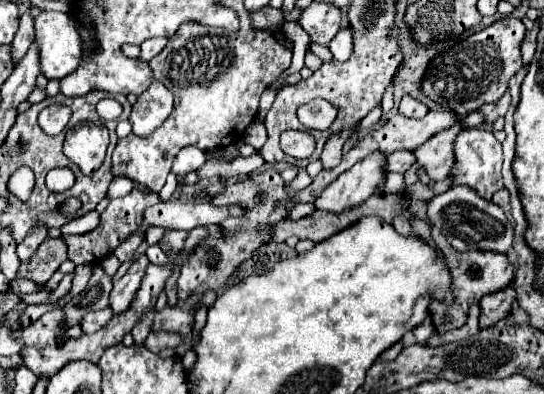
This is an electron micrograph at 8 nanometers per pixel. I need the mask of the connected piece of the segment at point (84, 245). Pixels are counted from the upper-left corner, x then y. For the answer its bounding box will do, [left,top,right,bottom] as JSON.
[62,189,146,265]

